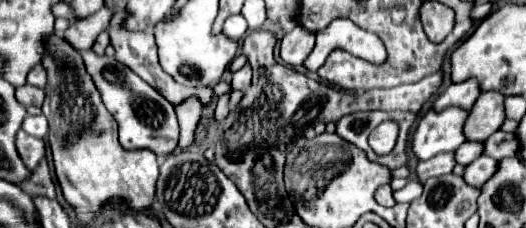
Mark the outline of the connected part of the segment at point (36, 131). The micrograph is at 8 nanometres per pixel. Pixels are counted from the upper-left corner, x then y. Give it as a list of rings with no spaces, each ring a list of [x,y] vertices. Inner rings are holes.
[[[43,114],[39,116],[25,116],[23,120],[23,130],[35,138],[45,138],[47,136],[47,120]]]

